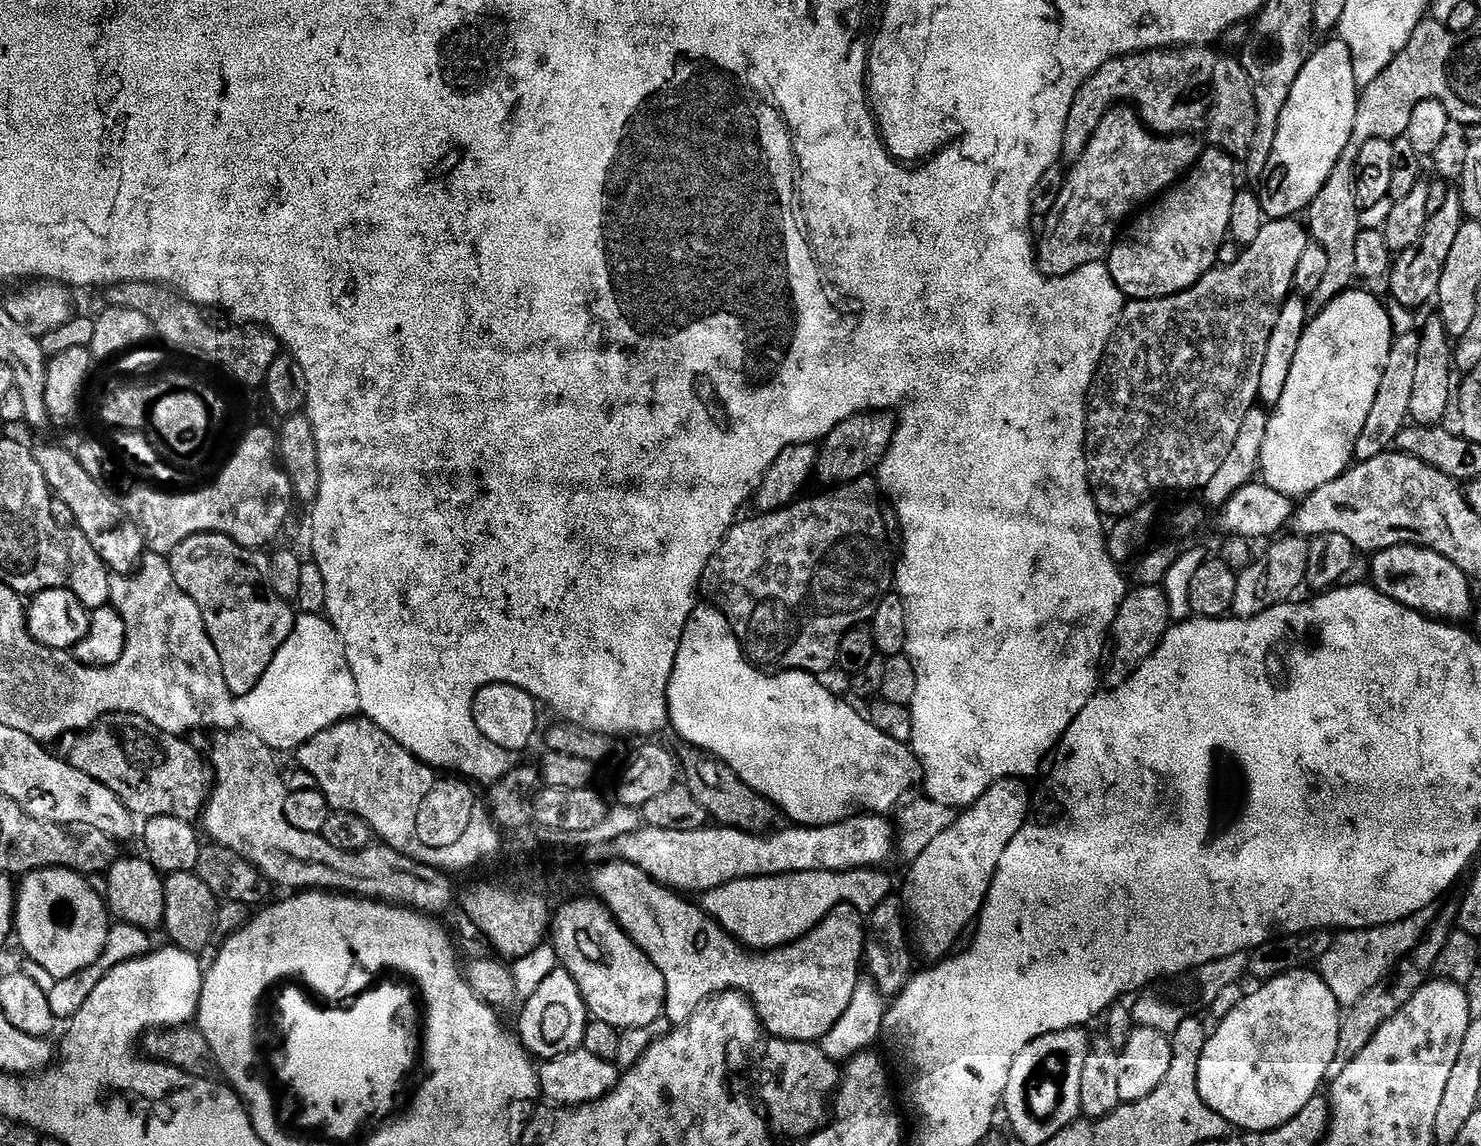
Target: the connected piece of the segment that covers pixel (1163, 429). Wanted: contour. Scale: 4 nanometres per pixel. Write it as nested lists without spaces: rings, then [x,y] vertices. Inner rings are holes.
[[[1299,219],[1268,220],[1258,233],[1258,239],[1241,251],[1234,266],[1213,268],[1193,288],[1187,288],[1177,296],[1125,303],[1120,322],[1116,325],[1116,333],[1112,335],[1112,340],[1108,343],[1103,358],[1100,359],[1100,367],[1096,370],[1096,379],[1093,380],[1092,391],[1088,394],[1088,422],[1084,425],[1084,457],[1088,471],[1088,485],[1101,517],[1131,516],[1138,509],[1145,507],[1151,501],[1148,499],[1158,495],[1159,492],[1199,493],[1212,481],[1214,473],[1230,455],[1230,449],[1234,447],[1234,442],[1238,438],[1238,430],[1242,430],[1242,422],[1246,422],[1246,414],[1250,414],[1250,410],[1257,407],[1258,381],[1262,378],[1262,358],[1266,358],[1266,342],[1270,342],[1274,322],[1278,322],[1278,314],[1293,291],[1294,269],[1297,268],[1308,243],[1310,243],[1308,229]]]

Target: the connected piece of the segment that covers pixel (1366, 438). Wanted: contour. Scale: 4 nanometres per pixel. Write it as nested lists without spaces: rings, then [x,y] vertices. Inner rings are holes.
[[[1415,331],[1395,337],[1390,350],[1390,358],[1386,358],[1386,370],[1382,374],[1382,383],[1378,385],[1378,394],[1374,398],[1374,407],[1366,417],[1366,426],[1362,426],[1362,434],[1358,434],[1358,442],[1354,453],[1357,461],[1369,460],[1378,454],[1389,451],[1395,445],[1398,434],[1409,423],[1410,397],[1414,391],[1414,373],[1418,366],[1418,346],[1420,337]]]

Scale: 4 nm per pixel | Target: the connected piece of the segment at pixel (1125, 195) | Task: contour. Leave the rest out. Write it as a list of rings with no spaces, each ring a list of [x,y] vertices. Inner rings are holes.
[[[1131,107],[1111,108],[1102,122],[1098,122],[1098,130],[1094,130],[1094,138],[1090,138],[1079,160],[1071,165],[1054,208],[1042,220],[1044,233],[1041,236],[1039,233],[1036,249],[1036,264],[1040,273],[1049,278],[1069,276],[1087,264],[1107,261],[1108,253],[1121,235],[1125,221],[1149,202],[1163,196],[1169,188],[1179,184],[1198,162],[1201,151],[1199,139],[1190,136],[1157,136],[1155,132],[1148,131],[1144,121]]]

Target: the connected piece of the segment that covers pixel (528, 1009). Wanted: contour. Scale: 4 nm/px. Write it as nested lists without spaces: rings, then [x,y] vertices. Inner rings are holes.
[[[558,966],[550,978],[544,979],[542,986],[538,986],[538,990],[534,990],[534,994],[523,1001],[519,1012],[518,1039],[533,1057],[541,1056],[541,1061],[559,1060],[584,1043],[584,1035],[590,1023],[588,1007],[578,990],[578,982],[570,978],[565,968]]]

